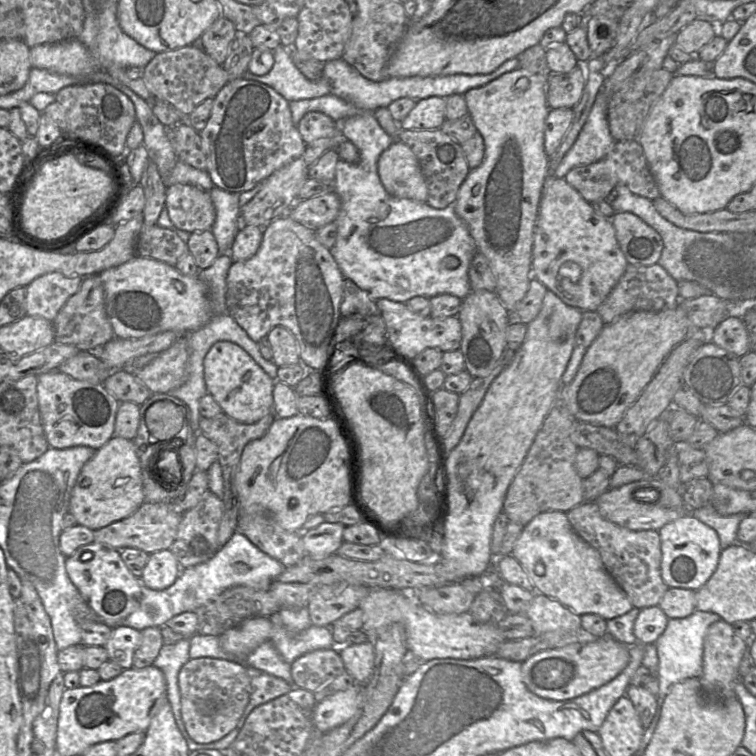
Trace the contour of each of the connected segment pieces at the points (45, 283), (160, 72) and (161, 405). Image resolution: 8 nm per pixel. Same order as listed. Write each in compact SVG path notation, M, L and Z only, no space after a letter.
M51 272L39 276L26 287L26 315L42 317L53 322L67 300L80 289L82 278L80 276L68 277L60 272Z
M185 46L156 54L144 68L143 79L156 99L169 102L188 118L204 100L214 98L230 81L230 76L223 66L203 49L197 46Z
M156 401L145 412L145 421L149 432L159 441L170 441L173 438L184 440L183 436L177 436L184 425L182 409L171 401Z

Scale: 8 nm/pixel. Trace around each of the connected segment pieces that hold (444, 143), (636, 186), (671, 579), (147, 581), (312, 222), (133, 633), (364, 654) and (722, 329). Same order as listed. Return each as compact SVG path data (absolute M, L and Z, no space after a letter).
M441 128L423 131L400 129L397 140L409 146L419 161L428 188L427 204L435 209L453 206L458 191L470 172L462 146Z
M638 140L615 141L611 151L601 160L575 167L564 179L589 203L604 200L617 185L623 184L632 192L654 200L661 197L658 185L648 166L643 147Z
M687 511L658 530L661 546L661 578L668 588L698 590L716 570L721 553L716 531Z
M171 550L157 551L149 555L141 582L147 588L164 590L175 583L181 571L182 568Z
M334 191L307 200L297 201L287 212L294 221L317 230L334 222L341 209L341 202Z
M118 625L113 628L111 637L104 646L109 660L118 664L123 670L133 668L133 658L141 641L141 631Z
M372 640L362 644L339 646L346 671L359 683L365 684L375 669L375 652Z
M731 314L708 334L708 341L738 358L750 351L749 337L743 319Z

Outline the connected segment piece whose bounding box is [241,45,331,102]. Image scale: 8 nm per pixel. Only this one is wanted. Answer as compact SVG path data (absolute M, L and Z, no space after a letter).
M280 45L273 51L274 65L267 74L259 76L247 71L241 78L266 84L289 102L331 94L331 85L324 76L313 81L303 75L293 62L291 49Z

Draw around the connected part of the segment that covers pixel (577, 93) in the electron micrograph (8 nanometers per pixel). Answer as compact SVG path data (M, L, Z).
M587 62L567 73L554 73L547 83L547 100L550 109L574 108L580 101L586 84Z

